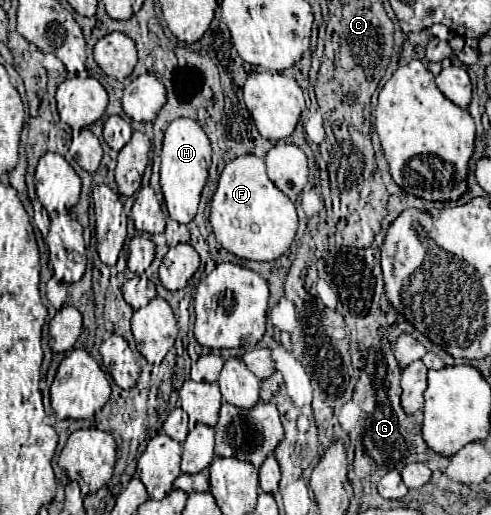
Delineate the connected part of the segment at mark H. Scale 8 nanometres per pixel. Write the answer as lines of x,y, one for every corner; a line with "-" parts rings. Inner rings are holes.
180,117
174,119
164,131
164,143
160,153
160,185
170,217
178,223
190,223
198,211
200,193
204,189
210,167
210,141
198,121

